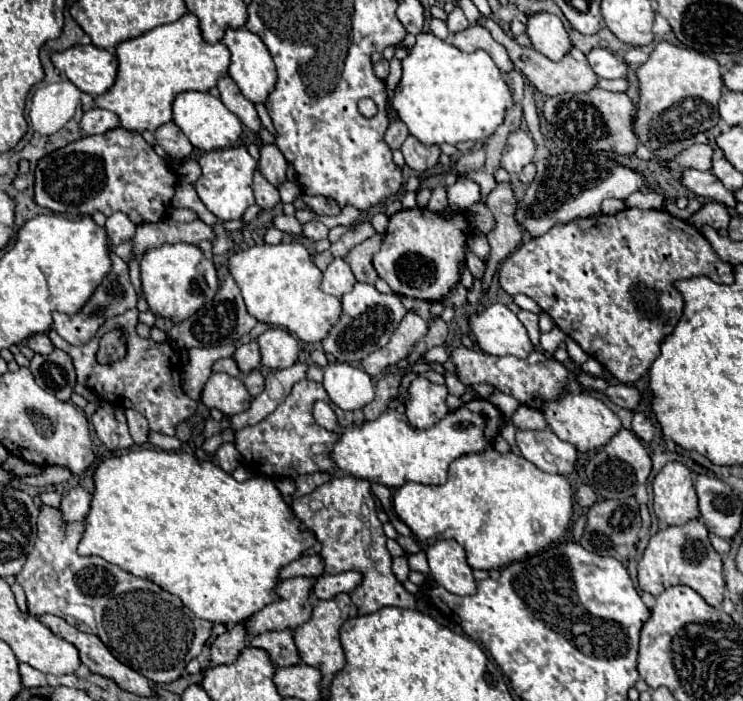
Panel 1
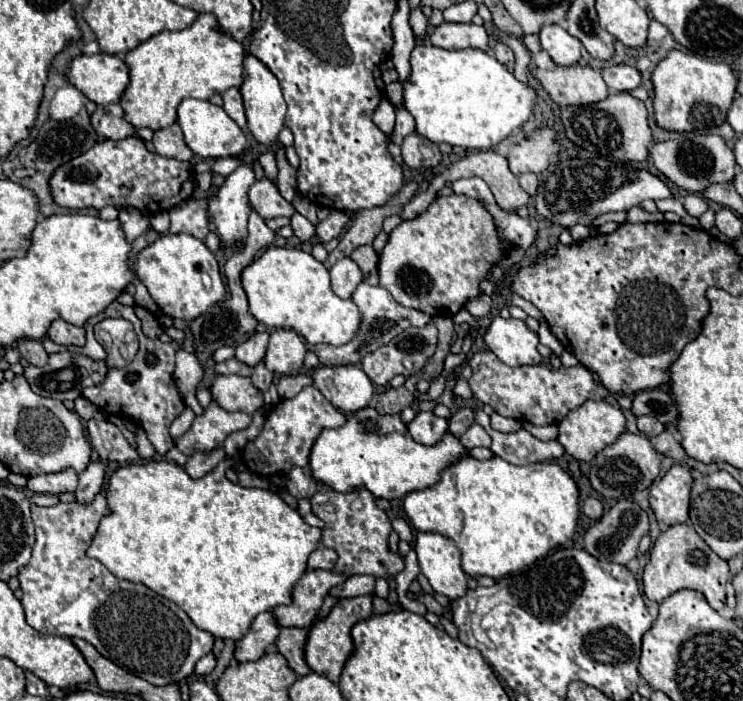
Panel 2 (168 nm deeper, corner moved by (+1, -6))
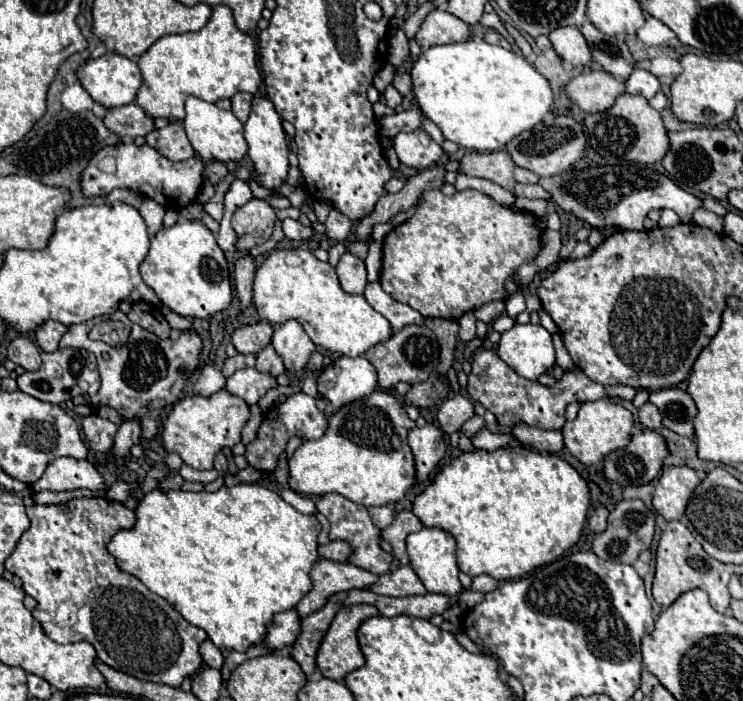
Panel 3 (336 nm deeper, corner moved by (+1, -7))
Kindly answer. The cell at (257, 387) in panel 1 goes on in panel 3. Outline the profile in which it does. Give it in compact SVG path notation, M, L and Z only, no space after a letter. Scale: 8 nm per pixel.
M269 344L269 346L265 346L259 354L257 354L257 370L261 370L261 372L267 372L267 374L273 374L273 376L279 376L279 374L283 374L285 372L285 368L283 368L283 360L281 360L281 356L275 352L275 348Z

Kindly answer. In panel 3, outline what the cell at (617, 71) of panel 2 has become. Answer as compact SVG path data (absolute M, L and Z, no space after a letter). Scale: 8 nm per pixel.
M635 68L631 72L631 76L625 80L625 84L627 84L629 94L639 94L639 96L645 96L649 100L661 90L657 76L653 76L651 72L647 72L643 68Z

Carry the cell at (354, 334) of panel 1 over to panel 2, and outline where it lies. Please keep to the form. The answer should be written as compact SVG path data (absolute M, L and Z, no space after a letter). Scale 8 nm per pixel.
M361 281L351 297L351 301L359 307L359 313L361 313L361 327L359 331L355 333L355 339L351 339L351 343L345 343L345 345L315 345L315 355L319 357L319 361L323 365L357 365L365 359L367 353L371 351L377 351L379 347L387 345L395 335L399 335L401 331L405 331L407 327L423 327L425 323L429 323L429 315L423 313L423 311L417 311L417 309L407 309L407 307L401 307L387 289L383 287L373 287L369 285L367 281Z

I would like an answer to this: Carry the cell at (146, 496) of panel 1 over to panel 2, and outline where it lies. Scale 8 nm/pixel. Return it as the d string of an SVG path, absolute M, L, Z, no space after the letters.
M131 463L109 477L105 497L109 515L101 519L87 555L101 561L115 577L143 583L177 603L199 629L221 639L241 639L255 615L291 603L291 587L305 573L307 557L321 537L321 531L307 525L279 495L231 483L225 477L225 463L201 479L191 479L177 463Z

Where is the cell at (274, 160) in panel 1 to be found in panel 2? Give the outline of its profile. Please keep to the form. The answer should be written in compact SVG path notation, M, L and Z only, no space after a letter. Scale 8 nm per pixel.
M263 177L251 185L249 203L253 209L261 213L263 219L279 217L279 215L287 215L287 217L293 215L293 205L281 197L281 193L277 191L275 183L269 177Z

